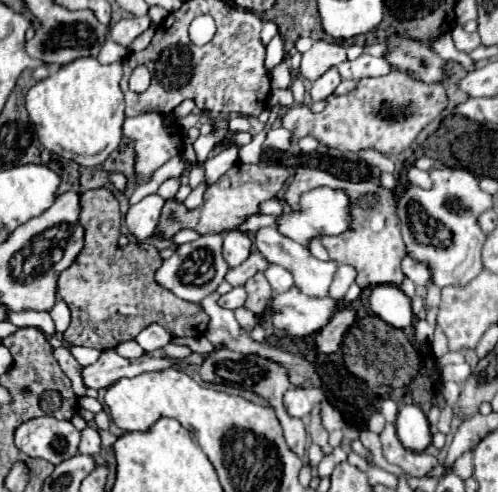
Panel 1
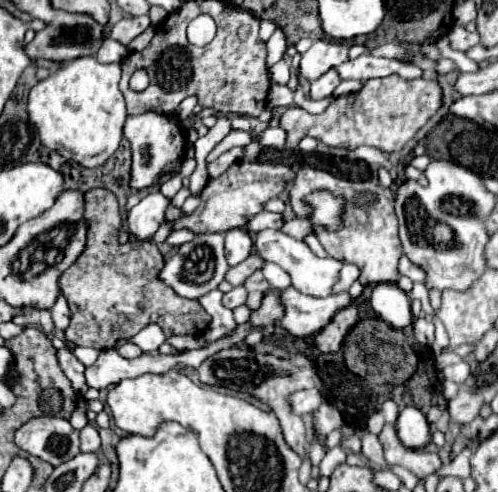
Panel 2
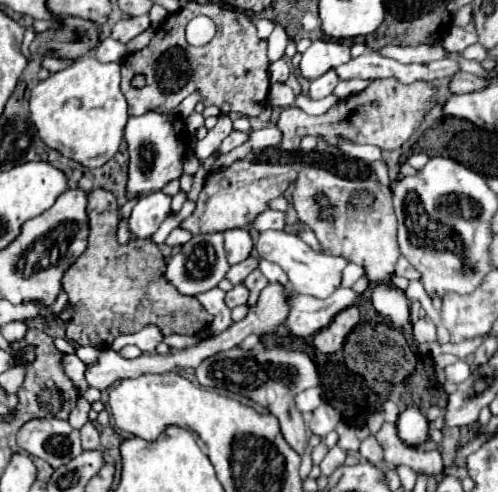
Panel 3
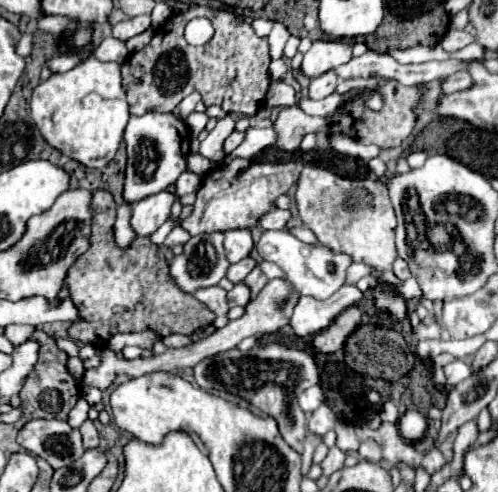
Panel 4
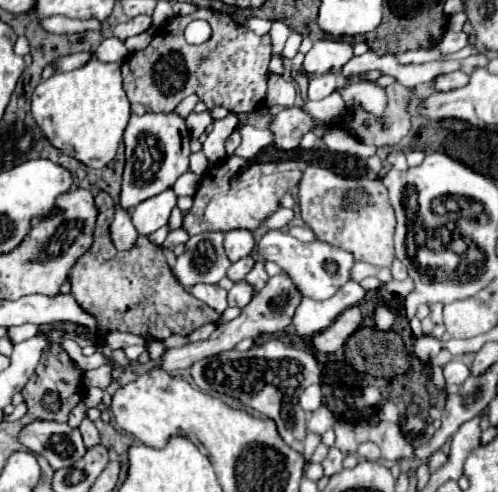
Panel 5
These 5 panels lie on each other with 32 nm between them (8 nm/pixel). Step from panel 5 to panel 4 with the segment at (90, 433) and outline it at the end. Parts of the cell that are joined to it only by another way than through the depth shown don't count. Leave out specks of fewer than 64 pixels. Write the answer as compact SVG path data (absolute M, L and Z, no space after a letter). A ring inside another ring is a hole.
M86 420L86 422L82 424L80 434L82 434L82 442L84 442L84 448L86 448L86 450L98 446L98 430L96 430L96 426L92 424L92 420Z

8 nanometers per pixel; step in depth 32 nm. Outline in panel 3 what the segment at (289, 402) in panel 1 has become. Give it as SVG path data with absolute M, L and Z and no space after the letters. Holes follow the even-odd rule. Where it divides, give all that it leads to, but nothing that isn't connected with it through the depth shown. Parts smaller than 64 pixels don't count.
M308 388L300 394L296 394L296 408L302 414L310 414L322 404L322 400L324 400L324 396L322 396L320 388Z

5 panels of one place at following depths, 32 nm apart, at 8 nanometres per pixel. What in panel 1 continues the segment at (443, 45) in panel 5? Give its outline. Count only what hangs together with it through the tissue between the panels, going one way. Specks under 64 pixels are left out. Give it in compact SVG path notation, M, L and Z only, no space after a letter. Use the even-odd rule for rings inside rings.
M454 28L452 30L452 38L454 38L454 42L456 42L456 48L460 50L460 52L466 52L466 54L470 54L474 48L478 48L482 42L480 42L480 36L478 36L478 32L466 32L464 28Z

